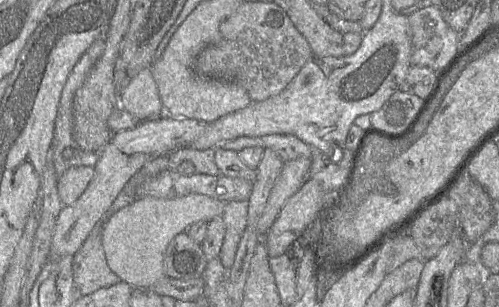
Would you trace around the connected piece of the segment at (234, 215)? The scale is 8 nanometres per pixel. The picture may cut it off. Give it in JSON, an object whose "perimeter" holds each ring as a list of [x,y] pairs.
{"perimeter":[[[249,200],[224,202],[223,220],[226,227],[219,257],[222,265],[229,269],[239,246],[241,237],[247,227]]]}

